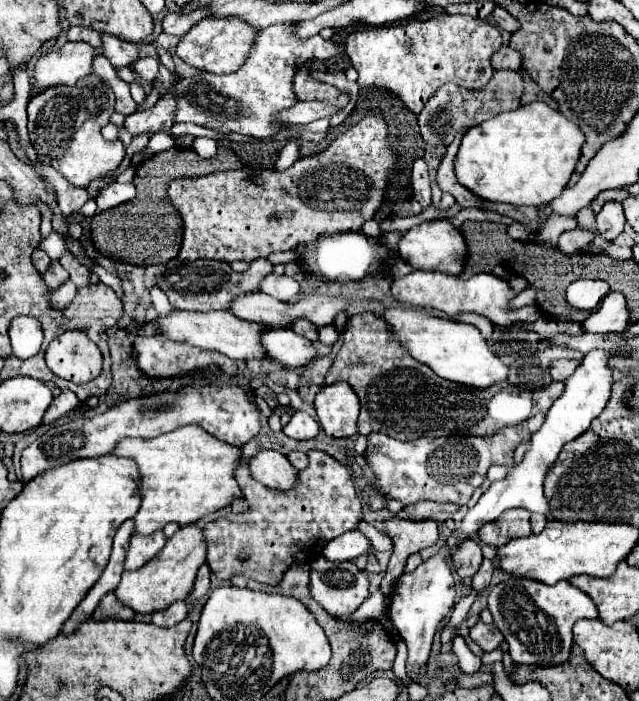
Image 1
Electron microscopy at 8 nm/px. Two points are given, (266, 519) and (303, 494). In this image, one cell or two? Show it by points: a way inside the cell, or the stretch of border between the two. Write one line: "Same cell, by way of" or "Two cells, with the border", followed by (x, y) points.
Same cell, by way of (282, 517)

